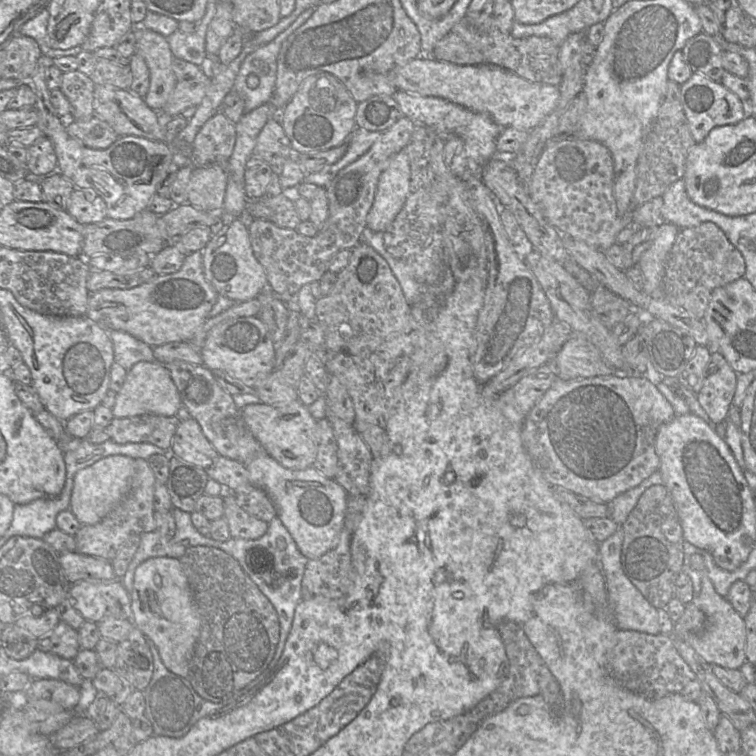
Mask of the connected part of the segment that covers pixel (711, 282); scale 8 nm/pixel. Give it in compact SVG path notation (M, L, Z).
M713 222L681 228L667 258L662 281L663 300L702 319L713 292L737 279L744 278L743 255Z

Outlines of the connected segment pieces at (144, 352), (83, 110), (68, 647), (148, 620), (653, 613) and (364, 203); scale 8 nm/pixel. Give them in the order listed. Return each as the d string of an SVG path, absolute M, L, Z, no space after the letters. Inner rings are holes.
M108 330L113 343L114 360L129 370L138 362L155 360L153 347L134 336L119 330Z
M78 70L63 73L59 89L70 102L69 119L86 121L95 116L93 108L95 85L89 76Z
M60 621L49 634L38 638L38 648L73 660L81 649L78 632L67 623Z
M149 558L135 570L131 621L152 642L168 670L188 678L190 662L200 634L200 617L192 589L178 559Z
M618 530L609 538L599 543L598 554L601 570L606 580L609 603L615 616L615 624L619 630L632 630L647 634L660 634L658 610L631 583L621 566L621 547L623 531Z
M402 115L389 129L382 132L374 144L358 159L342 167L334 177L323 187L328 200L328 217L315 236L308 237L294 229L279 227L263 219L247 220L249 238L256 259L264 267L267 276L267 288L275 292L282 300L295 303L299 290L306 284L318 282L321 276L329 270L332 258L341 250L350 250L362 240L362 234L367 227L367 216L374 202L378 181L381 173L390 160L409 144L412 134L419 125L411 118Z

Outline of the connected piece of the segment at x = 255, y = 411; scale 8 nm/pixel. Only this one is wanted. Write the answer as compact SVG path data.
M299 400L289 405L248 404L241 408L242 418L267 454L284 467L304 470L313 467L319 448L318 420Z

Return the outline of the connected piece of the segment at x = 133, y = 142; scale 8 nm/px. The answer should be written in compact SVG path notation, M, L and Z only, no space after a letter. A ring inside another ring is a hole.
M43 61L28 80L36 96L37 125L48 137L57 156L57 172L68 179L75 188L92 191L106 204L108 219L130 219L147 210L150 200L159 193L159 188L175 166L174 150L166 143L138 136L121 136L106 149L86 147L73 138L66 129L66 120L59 117L50 102L50 91L43 76L43 67L51 64Z

